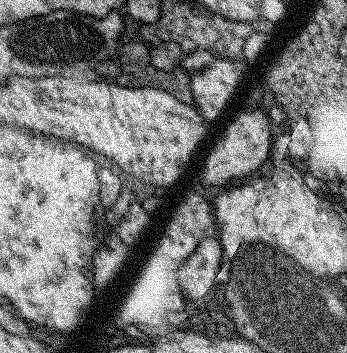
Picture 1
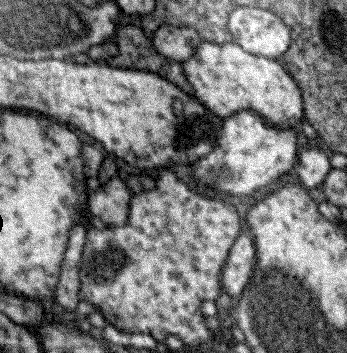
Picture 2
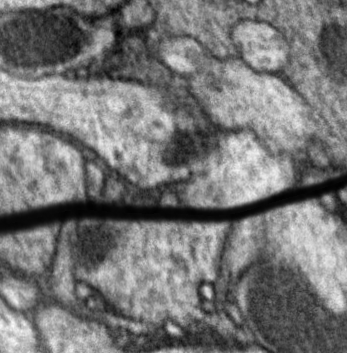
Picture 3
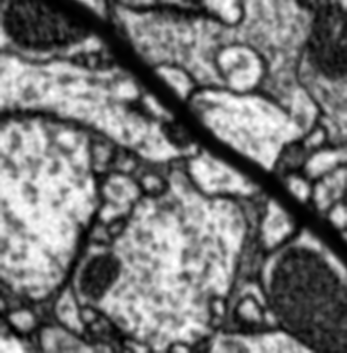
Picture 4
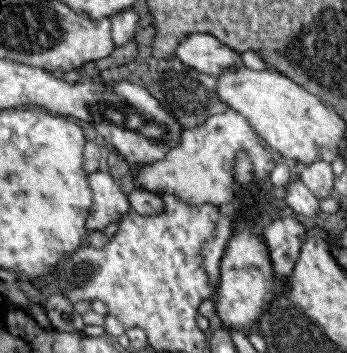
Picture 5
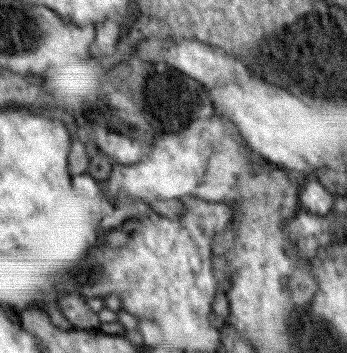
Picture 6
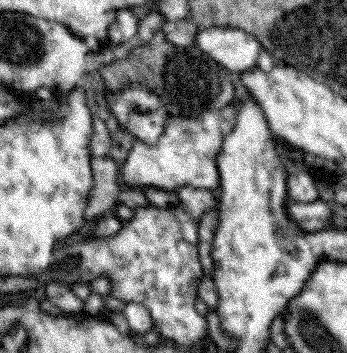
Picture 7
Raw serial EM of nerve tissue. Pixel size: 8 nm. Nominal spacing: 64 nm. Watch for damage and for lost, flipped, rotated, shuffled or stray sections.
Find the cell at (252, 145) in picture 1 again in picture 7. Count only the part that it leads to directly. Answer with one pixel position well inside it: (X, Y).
(186, 154)

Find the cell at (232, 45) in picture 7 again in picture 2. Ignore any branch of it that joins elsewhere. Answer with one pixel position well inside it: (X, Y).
(179, 44)

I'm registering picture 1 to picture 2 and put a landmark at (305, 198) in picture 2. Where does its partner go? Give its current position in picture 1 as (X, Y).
(292, 177)

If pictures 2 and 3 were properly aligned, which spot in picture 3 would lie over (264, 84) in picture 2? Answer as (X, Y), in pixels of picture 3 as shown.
(266, 99)

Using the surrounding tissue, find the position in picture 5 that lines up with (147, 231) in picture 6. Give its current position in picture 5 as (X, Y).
(131, 234)

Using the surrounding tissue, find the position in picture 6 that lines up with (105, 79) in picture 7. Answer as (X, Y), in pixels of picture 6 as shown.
(85, 99)

